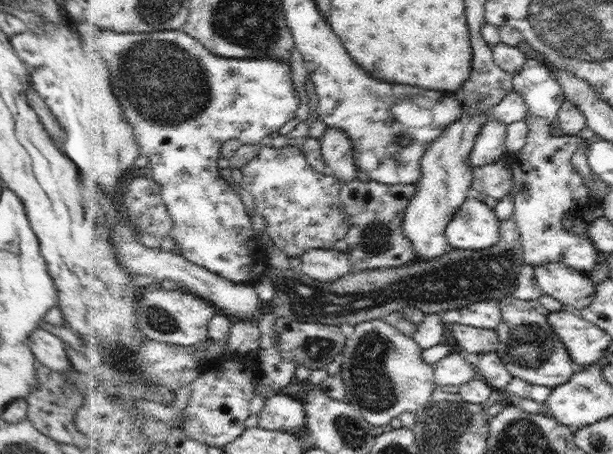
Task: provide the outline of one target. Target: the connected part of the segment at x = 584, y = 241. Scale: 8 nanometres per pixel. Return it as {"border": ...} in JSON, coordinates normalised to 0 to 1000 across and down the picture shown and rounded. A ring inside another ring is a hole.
{"border":[[[869,128],[858,137],[858,145],[843,170],[850,207],[865,236],[858,264],[865,273],[865,297],[855,330],[825,337],[822,350],[827,350],[832,368],[838,372],[838,412],[832,425],[840,434],[843,458],[840,482],[850,500],[858,577],[873,586],[917,577],[928,590],[961,606],[974,579],[972,553],[969,557],[936,553],[936,540],[966,540],[964,529],[956,515],[946,520],[917,504],[917,478],[923,465],[936,465],[962,452],[959,401],[933,357],[946,306],[914,306],[897,293],[902,284],[900,271],[909,264],[920,225],[917,187],[907,176],[900,152],[894,152],[886,134]],[[927,513],[930,526],[923,531],[920,518]]]}

